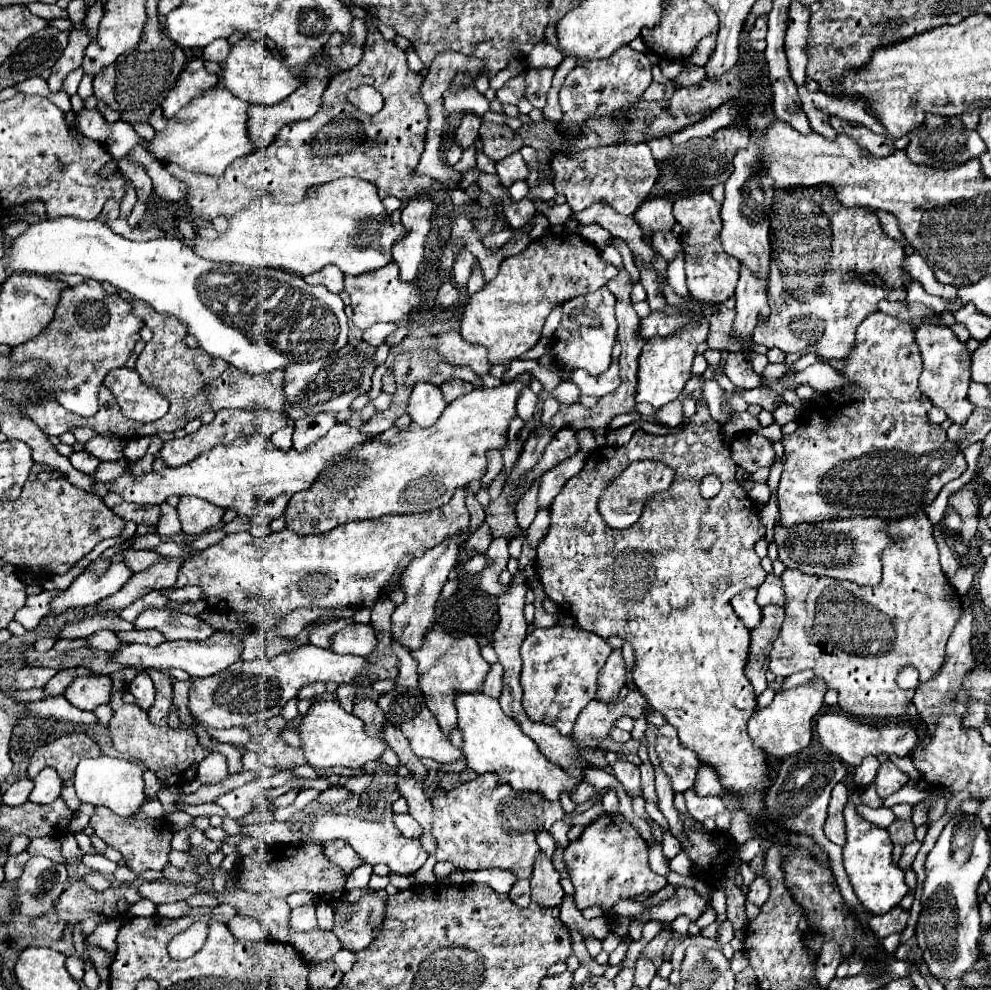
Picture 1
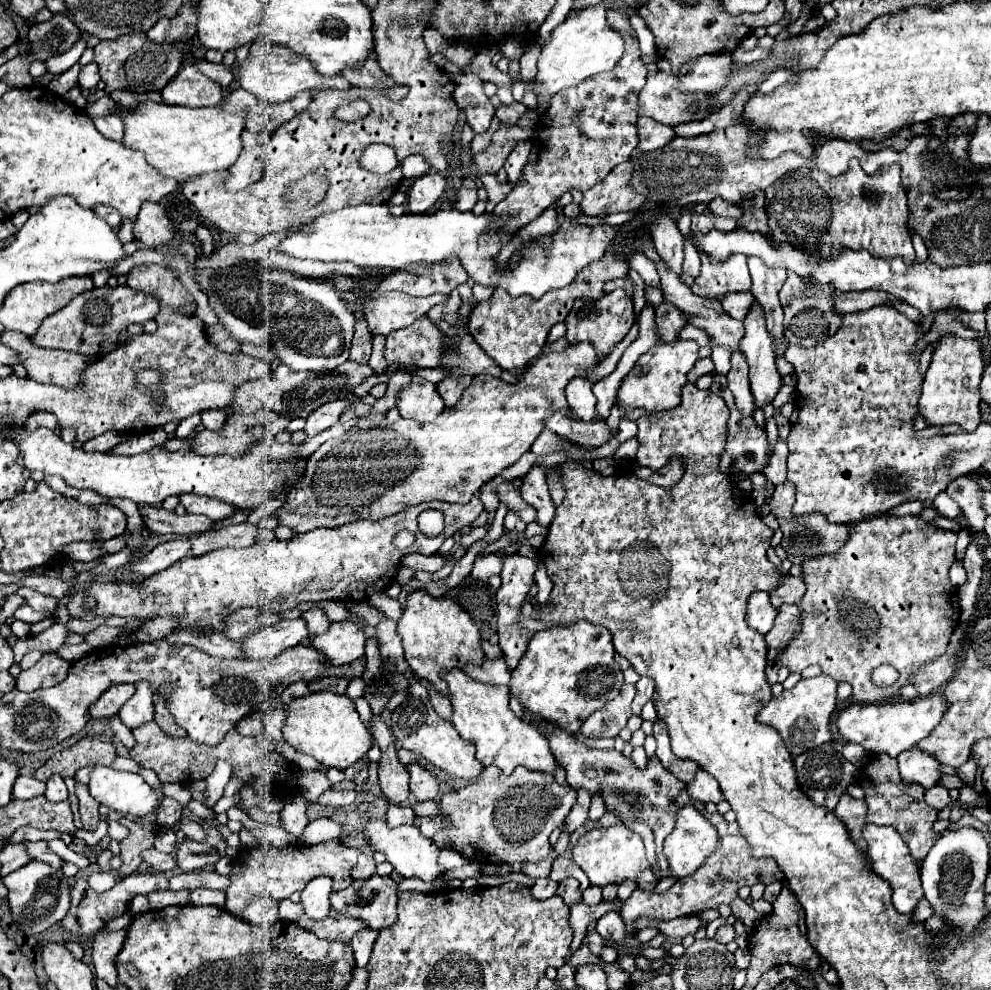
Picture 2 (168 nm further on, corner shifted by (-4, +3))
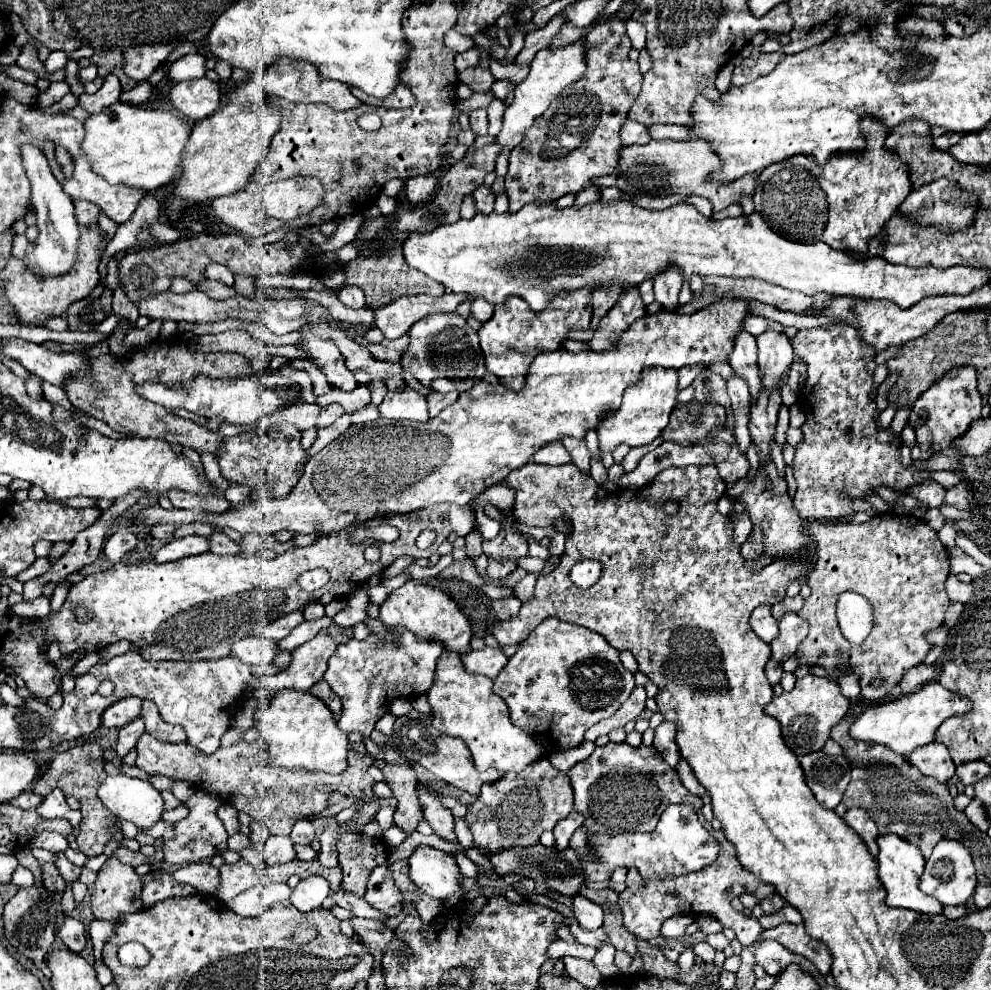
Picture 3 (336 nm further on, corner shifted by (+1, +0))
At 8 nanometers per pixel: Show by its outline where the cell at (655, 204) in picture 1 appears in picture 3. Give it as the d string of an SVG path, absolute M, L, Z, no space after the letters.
M669 266L663 270L663 274L655 274L653 286L655 286L655 300L665 308L673 310L677 306L677 294L681 290L683 276L675 270L675 266Z

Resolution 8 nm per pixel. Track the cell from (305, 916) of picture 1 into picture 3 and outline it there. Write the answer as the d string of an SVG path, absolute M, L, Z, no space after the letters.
M309 876L299 882L299 886L291 894L291 904L299 912L311 912L321 908L321 902L329 896L329 882L319 876Z

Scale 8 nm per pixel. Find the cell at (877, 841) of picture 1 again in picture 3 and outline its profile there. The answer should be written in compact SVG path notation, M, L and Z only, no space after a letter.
M879 834L877 842L879 842L879 854L875 860L879 864L879 880L887 890L887 898L885 898L887 906L907 908L907 910L915 910L921 914L941 914L943 910L941 902L935 902L935 898L923 894L917 888L917 880L923 874L923 866L925 866L925 858L921 856L919 848L915 844L905 842L897 834Z

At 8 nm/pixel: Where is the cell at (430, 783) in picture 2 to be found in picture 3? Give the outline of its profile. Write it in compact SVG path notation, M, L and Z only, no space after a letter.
M417 784L419 790L419 802L423 808L423 818L433 826L435 834L447 842L455 842L455 834L453 834L453 814L443 808L441 800L437 794L431 794L433 790L429 790L425 784Z

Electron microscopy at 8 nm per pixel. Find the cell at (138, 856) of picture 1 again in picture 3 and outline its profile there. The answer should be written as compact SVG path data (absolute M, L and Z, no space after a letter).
M111 856L97 874L91 910L95 918L111 922L117 922L123 914L143 910L141 880L137 872Z

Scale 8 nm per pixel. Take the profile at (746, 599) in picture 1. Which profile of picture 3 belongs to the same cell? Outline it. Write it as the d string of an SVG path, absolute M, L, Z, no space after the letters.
M763 604L757 606L749 618L749 624L753 628L753 632L763 640L763 642L771 642L777 636L777 620L771 614L771 606Z

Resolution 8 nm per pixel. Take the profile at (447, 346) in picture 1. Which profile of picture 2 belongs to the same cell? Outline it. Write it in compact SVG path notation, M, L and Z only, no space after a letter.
M420 317L410 327L394 331L386 337L384 359L388 361L388 365L404 363L416 367L438 367L442 351L442 333L438 333L428 317Z

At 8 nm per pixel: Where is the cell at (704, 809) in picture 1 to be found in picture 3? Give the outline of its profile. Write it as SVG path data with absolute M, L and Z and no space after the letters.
M681 760L681 762L677 764L677 774L679 774L683 786L685 786L691 794L695 794L695 796L705 796L707 790L705 790L705 788L701 786L701 782L695 778L691 766L689 766L685 760Z

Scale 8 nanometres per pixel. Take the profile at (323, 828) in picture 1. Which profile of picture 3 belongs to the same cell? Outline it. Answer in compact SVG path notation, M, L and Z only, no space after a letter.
M419 844L413 848L407 862L411 882L429 896L443 902L459 890L459 866L443 850Z

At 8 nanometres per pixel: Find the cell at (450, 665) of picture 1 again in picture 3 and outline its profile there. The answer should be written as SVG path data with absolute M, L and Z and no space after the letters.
M413 580L405 582L399 590L393 590L391 596L381 604L379 620L389 628L405 628L411 630L419 640L433 640L443 642L445 650L455 650L457 654L471 652L469 640L471 640L471 626L465 614L459 610L459 606L439 588L415 584Z

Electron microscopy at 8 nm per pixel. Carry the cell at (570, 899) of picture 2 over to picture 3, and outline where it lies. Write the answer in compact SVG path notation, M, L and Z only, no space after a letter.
M583 894L573 896L573 912L583 930L597 930L603 926L603 910L595 902L587 900Z

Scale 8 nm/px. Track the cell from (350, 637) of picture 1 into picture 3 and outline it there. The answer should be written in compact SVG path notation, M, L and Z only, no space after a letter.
M321 630L313 640L293 650L293 660L285 670L281 670L275 676L263 676L253 680L251 684L253 696L263 698L285 688L309 690L315 682L323 678L327 670L327 660L335 650L337 650L335 638L327 630Z

